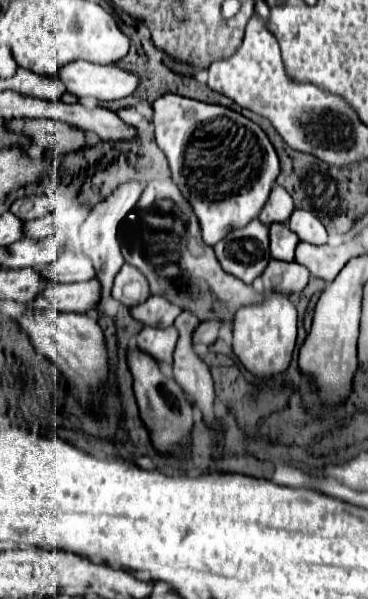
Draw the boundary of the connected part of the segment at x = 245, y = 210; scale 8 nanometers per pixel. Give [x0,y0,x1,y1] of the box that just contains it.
[151,94,279,246]

